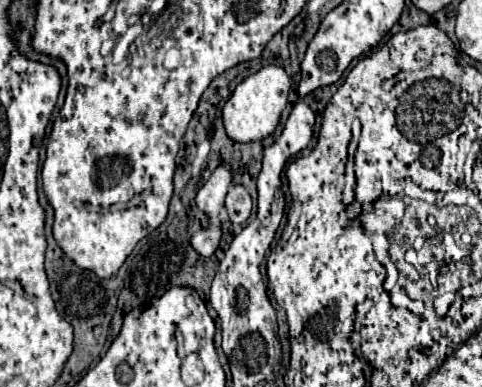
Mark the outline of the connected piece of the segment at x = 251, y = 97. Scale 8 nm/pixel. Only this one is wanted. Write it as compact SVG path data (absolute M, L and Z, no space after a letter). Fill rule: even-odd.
M268 65L262 67L258 73L246 77L234 89L234 93L230 95L230 99L222 109L222 119L228 137L238 143L252 143L270 137L280 123L280 113L288 103L288 93L290 93L290 79L282 67Z

